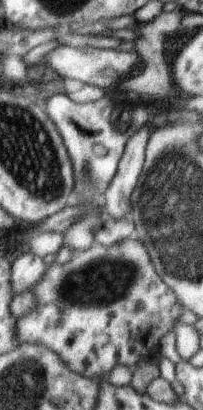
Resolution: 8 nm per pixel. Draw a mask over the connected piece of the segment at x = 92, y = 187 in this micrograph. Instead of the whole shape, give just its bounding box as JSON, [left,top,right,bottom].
[46,94,150,251]

